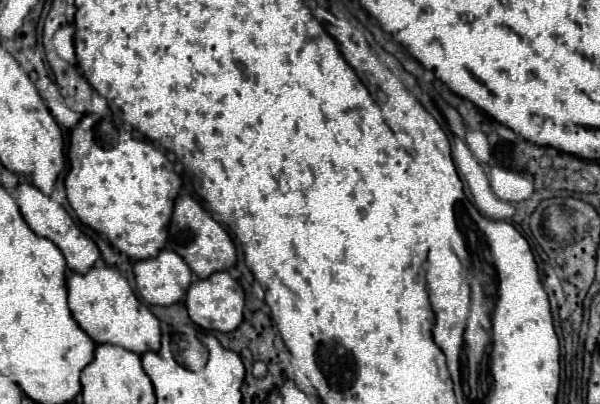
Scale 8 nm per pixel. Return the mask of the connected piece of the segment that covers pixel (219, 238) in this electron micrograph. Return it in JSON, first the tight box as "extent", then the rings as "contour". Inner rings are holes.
{"extent":[168,194,236,278],"contour":[[[180,194],[174,204],[174,214],[168,228],[168,246],[180,254],[198,278],[210,276],[210,272],[228,270],[236,264],[236,248],[228,232],[188,194]]]}

